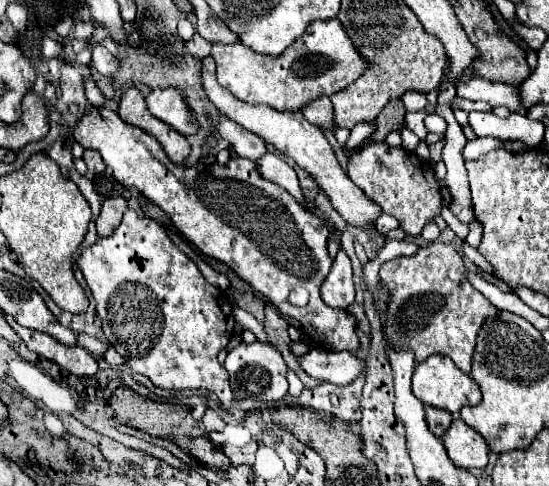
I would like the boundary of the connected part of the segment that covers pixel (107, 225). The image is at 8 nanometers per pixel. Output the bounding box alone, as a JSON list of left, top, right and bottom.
[95,197,127,237]

